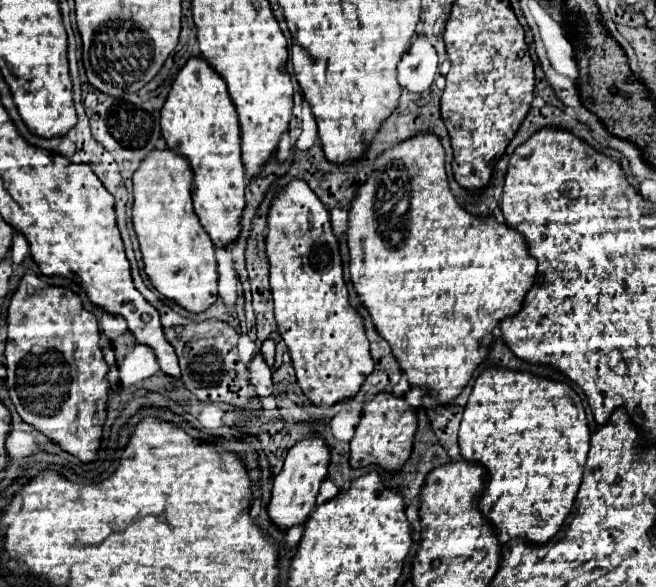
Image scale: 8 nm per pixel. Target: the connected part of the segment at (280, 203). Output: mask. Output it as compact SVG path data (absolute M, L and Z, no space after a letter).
M292 180L288 186L276 190L276 196L268 212L266 256L270 262L270 286L278 332L284 338L292 356L292 366L296 370L296 378L302 392L308 396L312 404L334 404L344 398L352 398L366 380L366 376L374 370L370 342L366 338L364 318L350 304L338 240L332 232L330 212L310 190L306 180Z

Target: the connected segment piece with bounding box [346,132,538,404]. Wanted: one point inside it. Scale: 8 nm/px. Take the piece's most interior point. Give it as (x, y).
(437, 280)

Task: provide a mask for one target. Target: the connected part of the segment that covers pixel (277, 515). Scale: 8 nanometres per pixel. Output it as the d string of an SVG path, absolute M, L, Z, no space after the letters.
M312 434L304 440L298 440L290 450L284 460L284 466L280 474L274 478L274 488L272 488L272 500L268 504L268 514L274 520L276 526L288 530L296 524L306 522L310 512L316 506L316 496L320 482L328 474L328 464L330 464L330 446L326 440L318 434Z

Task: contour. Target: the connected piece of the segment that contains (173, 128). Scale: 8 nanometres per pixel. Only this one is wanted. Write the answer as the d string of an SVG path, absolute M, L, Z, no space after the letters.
M200 56L188 58L176 74L168 98L160 110L162 136L170 150L188 158L194 170L194 210L216 246L228 246L238 238L244 210L246 174L240 156L238 114L228 96L224 78Z

